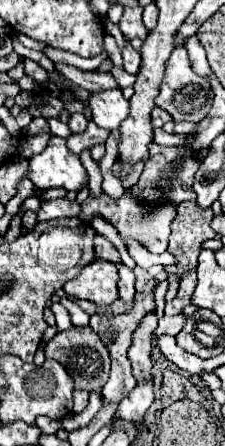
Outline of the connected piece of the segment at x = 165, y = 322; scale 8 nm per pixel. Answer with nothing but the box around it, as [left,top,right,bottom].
[154,315,188,335]

